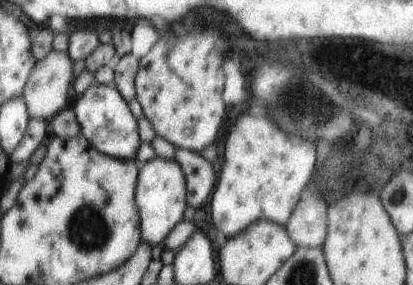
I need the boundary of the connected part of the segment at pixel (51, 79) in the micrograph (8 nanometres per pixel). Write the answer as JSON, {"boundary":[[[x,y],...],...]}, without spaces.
{"boundary":[[[55,50],[35,63],[23,89],[30,118],[51,120],[70,105],[68,89],[74,77],[72,67],[74,63],[68,53]]]}

